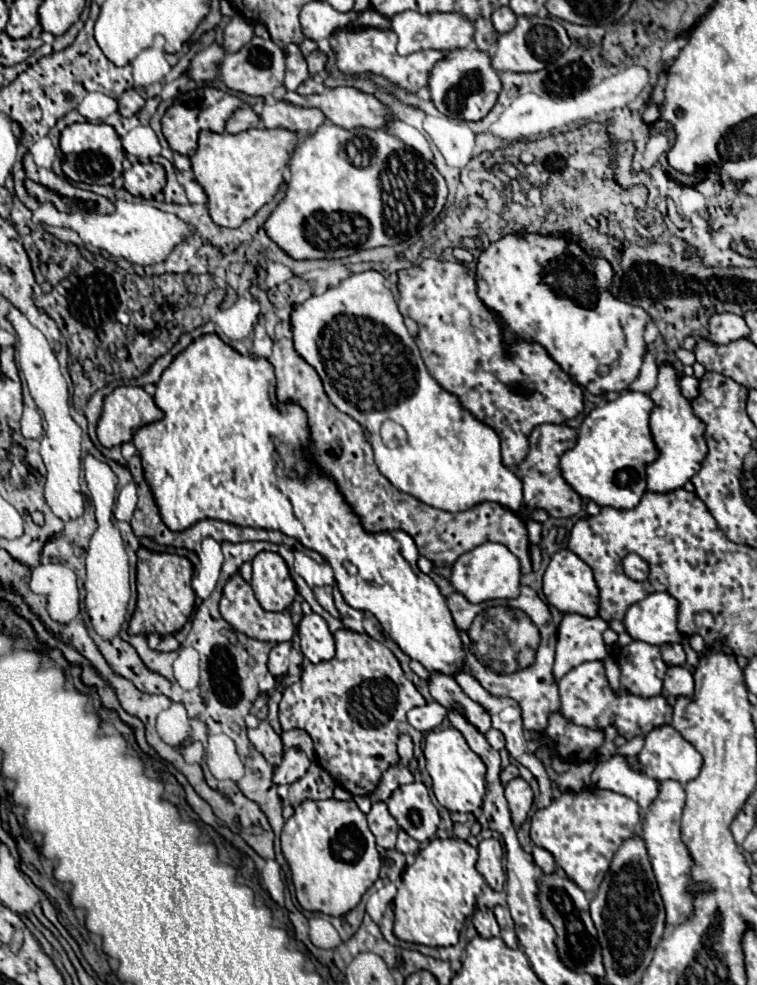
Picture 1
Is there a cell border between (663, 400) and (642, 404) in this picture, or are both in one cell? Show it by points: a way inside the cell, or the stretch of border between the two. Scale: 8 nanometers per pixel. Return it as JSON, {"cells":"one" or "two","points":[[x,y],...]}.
{"cells":"two","points":[[657,457],[659,456],[659,450],[656,448],[649,425],[649,417],[654,409],[654,401],[650,398],[650,395]]}

